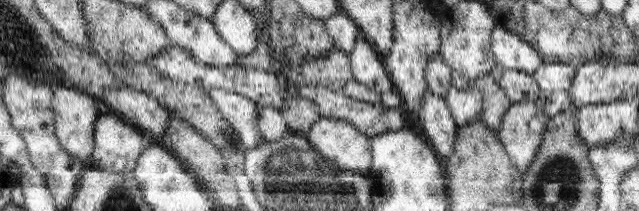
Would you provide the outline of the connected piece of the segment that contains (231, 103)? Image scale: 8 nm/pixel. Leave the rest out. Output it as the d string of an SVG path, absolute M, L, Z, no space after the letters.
M208 86L204 89L216 104L221 116L233 125L246 150L258 146L262 135L258 127L259 111L256 104L250 98L233 91Z

